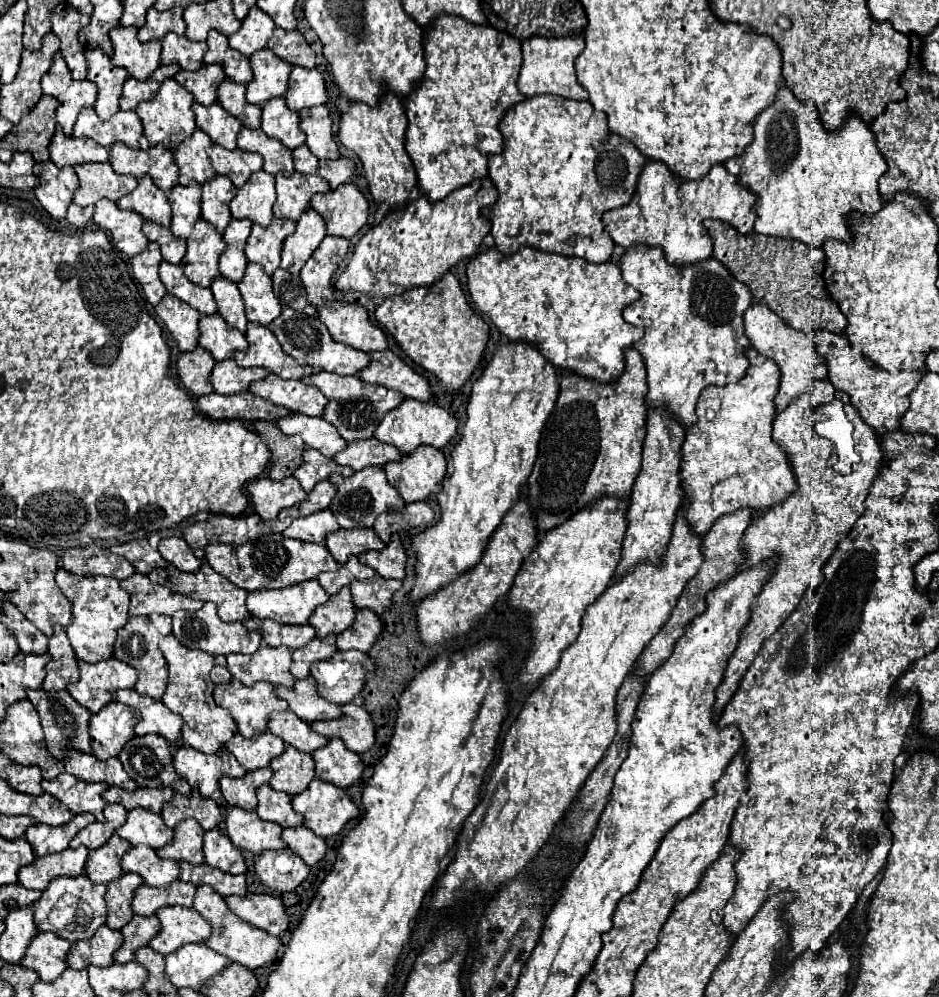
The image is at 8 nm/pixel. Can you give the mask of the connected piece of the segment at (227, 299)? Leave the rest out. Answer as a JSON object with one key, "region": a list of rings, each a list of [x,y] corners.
{"region":[[[218,277],[210,289],[214,293],[218,313],[228,321],[228,325],[246,333],[248,321],[246,321],[246,313],[244,313],[244,301],[242,301],[242,295],[240,295],[236,283],[230,279]]]}

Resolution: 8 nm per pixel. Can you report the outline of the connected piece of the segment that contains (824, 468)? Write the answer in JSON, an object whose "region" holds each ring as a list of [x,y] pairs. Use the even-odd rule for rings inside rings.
{"region":[[[818,379],[814,381],[812,391],[806,391],[800,397],[792,399],[790,405],[774,419],[772,437],[788,453],[790,465],[798,481],[798,489],[786,501],[774,505],[766,513],[758,513],[744,531],[746,561],[740,565],[740,569],[748,569],[756,565],[760,559],[776,555],[776,571],[772,573],[768,583],[764,583],[762,593],[756,597],[752,605],[750,623],[740,633],[740,643],[734,655],[730,657],[724,681],[716,691],[716,717],[722,713],[726,703],[736,693],[742,675],[748,671],[764,639],[776,633],[776,629],[790,617],[790,613],[798,607],[800,597],[806,593],[806,589],[816,588],[824,581],[822,573],[824,563],[834,553],[836,545],[850,533],[856,519],[864,513],[864,499],[878,475],[882,451],[874,433],[872,433],[872,449],[862,451],[862,461],[854,465],[854,471],[850,475],[840,475],[838,471],[834,471],[834,463],[838,457],[834,453],[832,441],[816,433],[816,423],[824,419],[820,411],[822,405],[820,401],[832,397],[840,399],[846,397],[846,393],[836,391],[828,379]]]}

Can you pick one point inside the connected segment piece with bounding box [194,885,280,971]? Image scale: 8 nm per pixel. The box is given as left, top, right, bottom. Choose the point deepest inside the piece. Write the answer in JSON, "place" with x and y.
{"place":[239,941]}

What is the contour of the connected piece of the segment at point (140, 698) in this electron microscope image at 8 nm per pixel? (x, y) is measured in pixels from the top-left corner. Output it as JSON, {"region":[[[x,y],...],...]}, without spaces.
{"region":[[[118,691],[116,693],[116,701],[126,703],[134,709],[138,709],[142,713],[142,721],[136,725],[136,735],[148,735],[148,733],[156,733],[162,735],[166,741],[174,743],[180,735],[180,727],[182,727],[182,717],[172,713],[162,701],[154,701],[146,695],[140,695],[136,691]]]}

